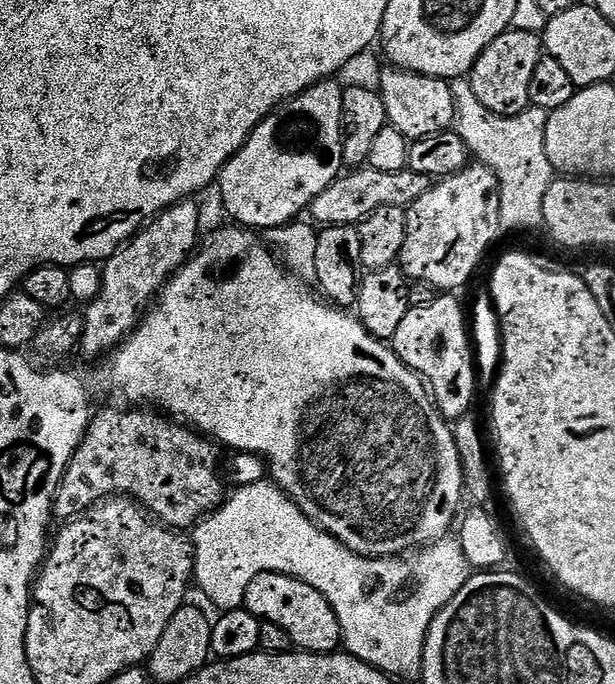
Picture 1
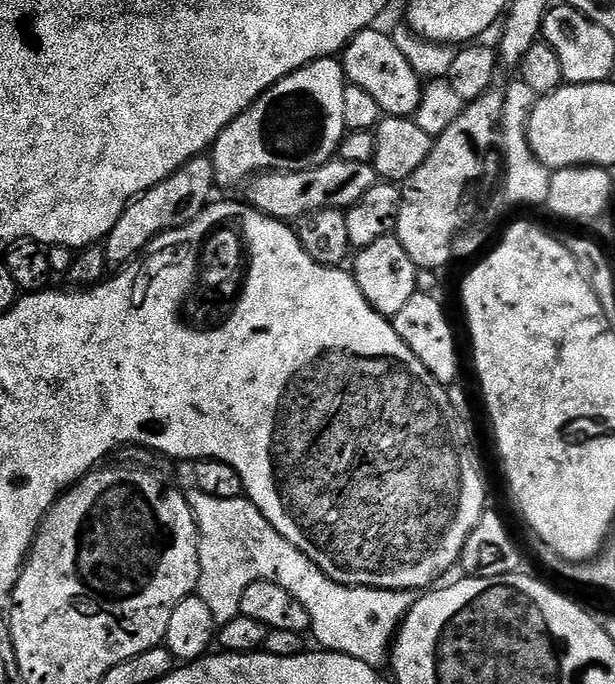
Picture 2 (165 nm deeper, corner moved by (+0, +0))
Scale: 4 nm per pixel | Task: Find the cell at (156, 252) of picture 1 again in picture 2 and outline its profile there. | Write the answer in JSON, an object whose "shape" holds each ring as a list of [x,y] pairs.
{"shape":[[[211,155],[195,156],[182,165],[177,172],[170,174],[158,186],[146,190],[141,196],[130,201],[122,218],[114,222],[114,230],[103,241],[104,253],[109,265],[127,266],[137,259],[151,245],[156,237],[173,228],[182,228],[208,207],[213,199],[212,188],[216,184],[216,175]]]}

